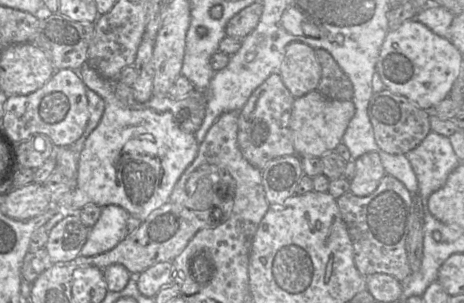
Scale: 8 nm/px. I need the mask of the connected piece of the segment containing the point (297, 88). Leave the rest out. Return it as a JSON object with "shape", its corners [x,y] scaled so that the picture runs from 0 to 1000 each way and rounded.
{"shape":[[[649,139],[623,142],[599,244],[634,323],[683,297],[692,215],[679,165]]]}

